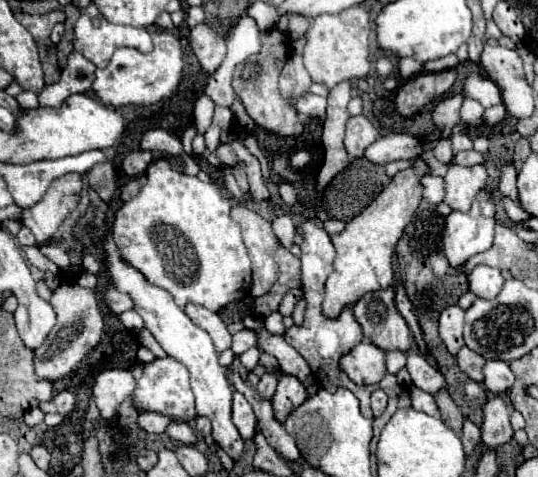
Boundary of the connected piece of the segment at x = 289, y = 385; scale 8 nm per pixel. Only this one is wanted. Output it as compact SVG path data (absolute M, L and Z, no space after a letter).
M283 374L279 378L279 384L277 384L277 390L275 390L275 396L271 398L273 402L273 410L275 410L275 418L279 422L285 422L287 416L297 408L301 406L305 400L307 400L307 388L291 374Z

